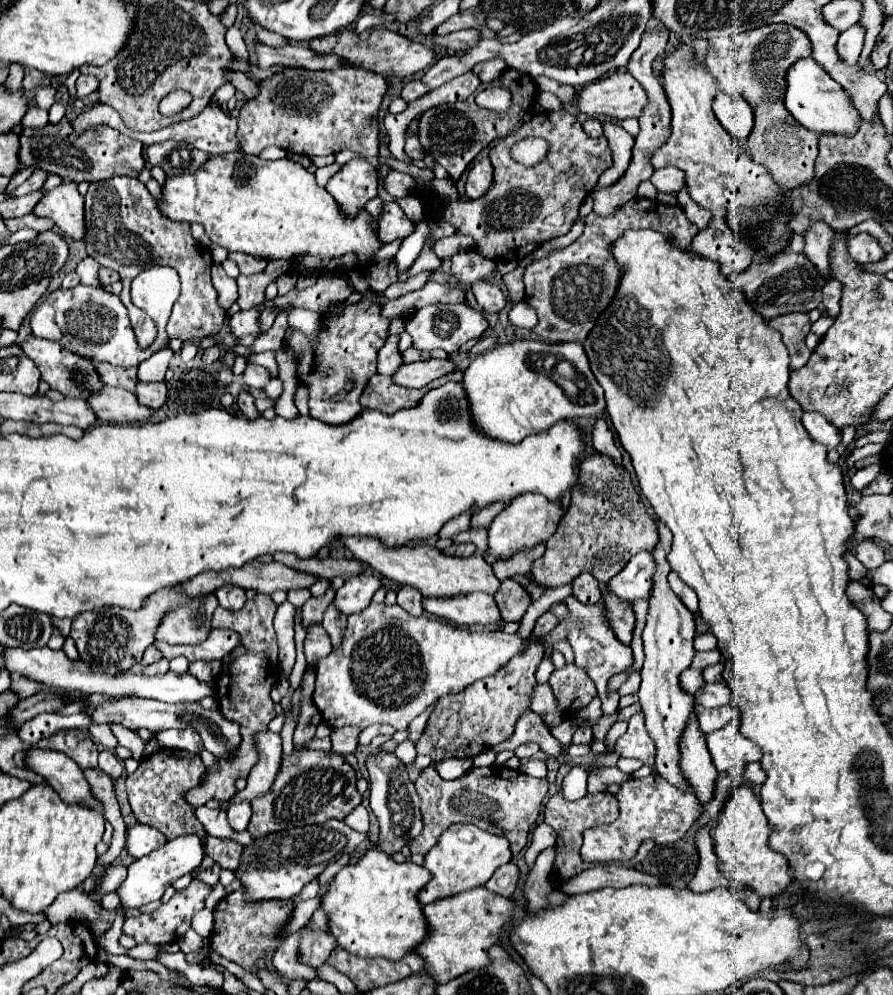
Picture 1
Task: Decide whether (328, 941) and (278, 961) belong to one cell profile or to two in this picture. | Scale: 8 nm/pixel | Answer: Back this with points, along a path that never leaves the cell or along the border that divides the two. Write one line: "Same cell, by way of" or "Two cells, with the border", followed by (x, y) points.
Two cells, with the border (302, 932), (302, 939), (299, 948), (299, 953), (301, 954), (301, 961), (303, 963), (306, 963), (306, 966), (313, 966), (317, 968)

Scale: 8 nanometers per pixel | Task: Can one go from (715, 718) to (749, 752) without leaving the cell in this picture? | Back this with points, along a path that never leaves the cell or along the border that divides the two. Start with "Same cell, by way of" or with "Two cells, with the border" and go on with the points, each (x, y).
Two cells, with the border (706, 736), (724, 727), (735, 717), (737, 711)

